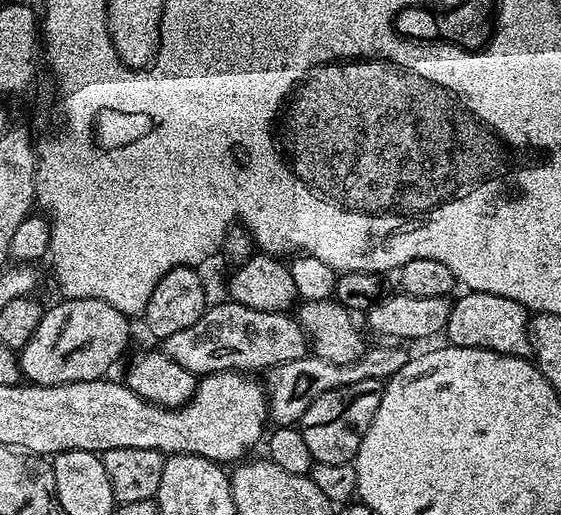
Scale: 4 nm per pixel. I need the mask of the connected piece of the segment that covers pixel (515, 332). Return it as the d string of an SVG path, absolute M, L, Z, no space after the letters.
M489 292L463 293L455 297L450 318L446 322L443 335L454 348L489 348L492 352L507 356L527 357L530 352L530 313L518 302L510 298L495 296Z

